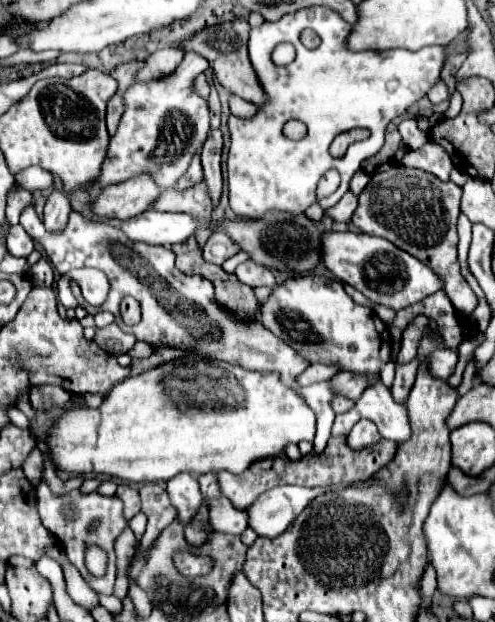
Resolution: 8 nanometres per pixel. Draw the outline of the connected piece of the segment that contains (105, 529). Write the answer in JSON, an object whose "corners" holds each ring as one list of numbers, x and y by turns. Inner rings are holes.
{"corners":[[41,480,41,484,37,486,37,508,43,520,43,526,59,540,63,552,67,554,69,562,81,572,83,580,99,594,113,594,113,584,115,584,115,540,117,536,127,528,127,520,123,516,123,502,117,496,101,496,97,492,91,494,83,494,81,490,71,490,67,494,55,494,51,492,49,484,45,480],[71,504,71,508,75,508,79,512,79,516,75,516,75,520,67,520,61,516,61,510],[91,544,103,544,103,548,107,548,109,554,109,564,107,564,107,576,103,578,95,578,87,572,85,568,85,548]]}

